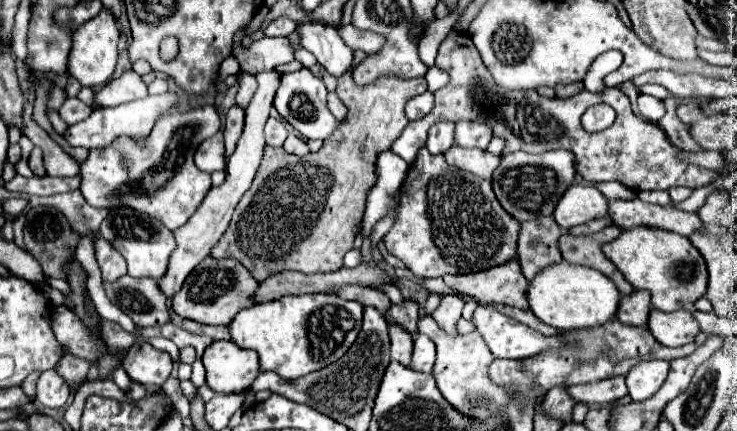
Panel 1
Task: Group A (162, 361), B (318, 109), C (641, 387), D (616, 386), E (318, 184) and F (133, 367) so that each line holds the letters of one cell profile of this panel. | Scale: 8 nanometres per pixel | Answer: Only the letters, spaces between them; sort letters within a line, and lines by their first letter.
A F
B
C
D
E

